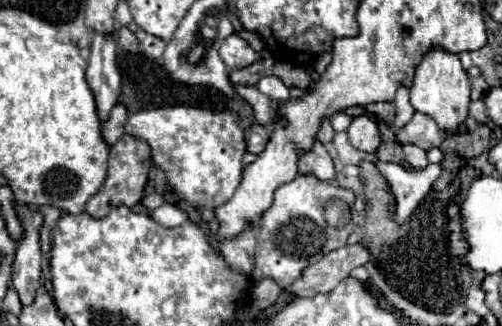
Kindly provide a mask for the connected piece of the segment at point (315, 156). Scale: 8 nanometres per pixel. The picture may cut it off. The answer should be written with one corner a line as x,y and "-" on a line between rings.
316,142
310,152
300,156
298,170
302,174
312,174
312,176
316,176
318,180
324,180
324,182
330,182
330,180
336,178
332,158
330,158
330,154
326,152
326,148
320,142

